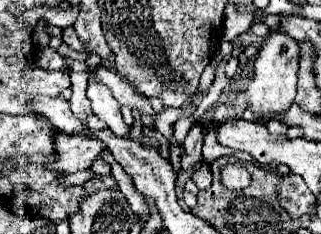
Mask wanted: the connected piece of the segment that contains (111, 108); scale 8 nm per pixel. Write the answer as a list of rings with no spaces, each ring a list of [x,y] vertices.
[[[90,71],[90,81],[88,81],[88,99],[92,101],[94,115],[98,115],[114,131],[114,135],[122,139],[130,137],[130,127],[122,121],[118,101],[112,97],[112,93],[102,83],[98,83],[92,77],[92,71]]]

